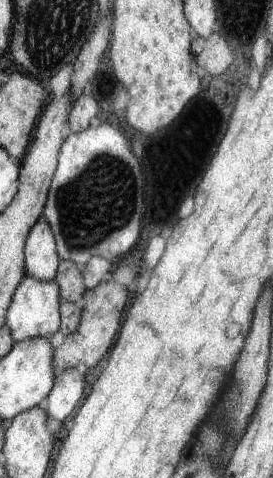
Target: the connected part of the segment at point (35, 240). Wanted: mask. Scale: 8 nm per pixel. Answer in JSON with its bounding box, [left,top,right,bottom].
[25,216,61,281]

